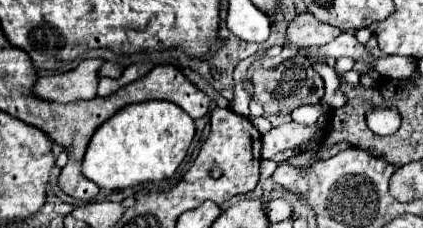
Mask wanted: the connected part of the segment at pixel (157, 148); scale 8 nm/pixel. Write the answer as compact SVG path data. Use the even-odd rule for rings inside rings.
M143 101L117 111L91 137L83 159L83 175L101 189L121 191L175 173L195 137L195 119L169 101Z

